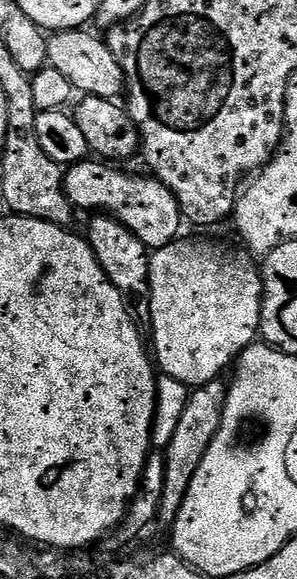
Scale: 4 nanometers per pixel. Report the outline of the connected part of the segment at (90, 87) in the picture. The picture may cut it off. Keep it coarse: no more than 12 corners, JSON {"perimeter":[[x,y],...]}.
{"perimeter":[[87,28],[48,37],[48,65],[85,97],[126,93],[120,59]]}

